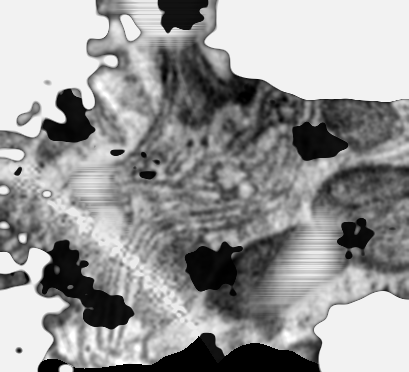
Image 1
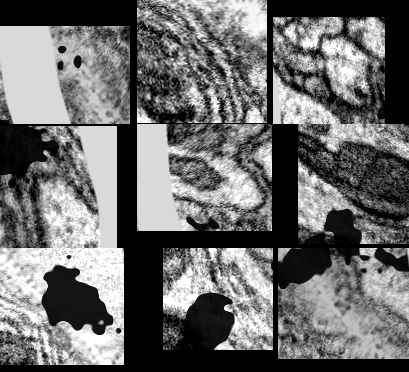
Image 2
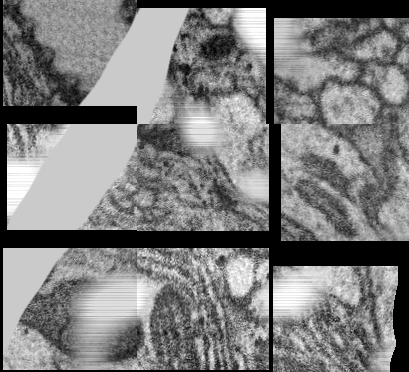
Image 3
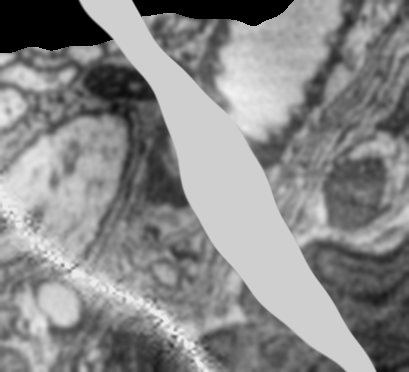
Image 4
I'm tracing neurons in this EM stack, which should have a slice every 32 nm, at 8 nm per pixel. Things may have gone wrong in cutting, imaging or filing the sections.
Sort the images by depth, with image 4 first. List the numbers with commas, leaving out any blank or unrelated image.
4, 1, 3, 2

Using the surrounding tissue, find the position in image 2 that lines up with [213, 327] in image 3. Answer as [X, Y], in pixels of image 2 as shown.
[213, 67]

